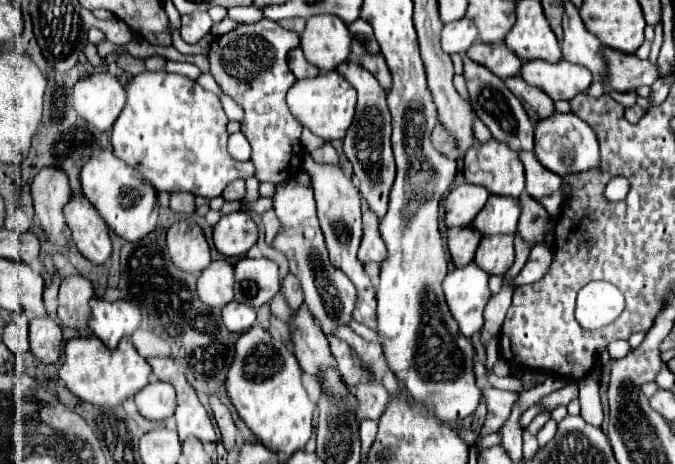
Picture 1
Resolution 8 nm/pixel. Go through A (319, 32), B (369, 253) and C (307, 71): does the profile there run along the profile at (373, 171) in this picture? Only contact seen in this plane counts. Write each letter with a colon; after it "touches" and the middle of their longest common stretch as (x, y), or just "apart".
A: touches (342, 63)
B: touches (373, 212)
C: apart

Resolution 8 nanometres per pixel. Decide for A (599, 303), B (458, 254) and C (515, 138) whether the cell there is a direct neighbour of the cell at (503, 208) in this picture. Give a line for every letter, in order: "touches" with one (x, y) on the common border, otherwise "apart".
A: apart
B: touches (476, 229)
C: apart

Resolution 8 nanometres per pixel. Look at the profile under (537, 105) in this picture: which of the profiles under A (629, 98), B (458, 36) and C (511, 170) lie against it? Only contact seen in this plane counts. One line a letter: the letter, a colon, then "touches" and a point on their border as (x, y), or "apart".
A: apart
B: apart
C: apart

